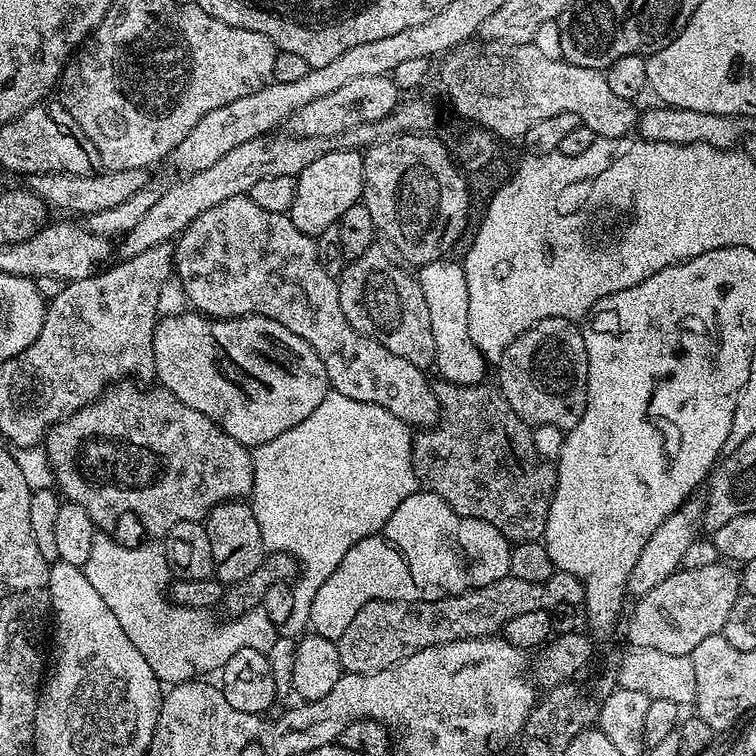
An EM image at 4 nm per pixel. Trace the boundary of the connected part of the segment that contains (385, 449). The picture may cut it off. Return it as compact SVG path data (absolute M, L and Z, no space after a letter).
M329 390L326 398L322 398L322 403L318 405L318 410L314 410L314 414L310 414L310 418L298 422L298 426L286 430L286 434L278 434L278 438L258 446L252 452L254 482L252 483L250 503L254 518L258 518L258 530L262 530L262 542L269 553L286 552L289 557L295 558L298 563L298 575L300 574L300 577L294 580L292 584L294 614L290 614L290 618L286 618L286 622L279 625L279 635L293 638L300 638L305 635L310 618L310 602L314 602L314 594L318 594L322 582L326 582L326 578L330 578L330 574L334 574L334 570L338 570L342 558L346 558L346 554L358 541L372 536L375 532L380 532L382 526L390 518L390 514L394 514L394 510L398 510L398 506L402 506L402 502L406 502L406 498L410 498L410 494L417 491L416 471L412 469L412 441L414 436L413 433L408 432L411 432L409 425L403 424L398 418L394 418L394 414L390 414L382 406L358 402L354 398L346 398L346 394L338 394Z

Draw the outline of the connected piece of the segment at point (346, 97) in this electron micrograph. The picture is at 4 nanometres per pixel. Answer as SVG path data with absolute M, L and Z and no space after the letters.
M374 74L370 78L354 78L346 82L346 86L338 86L338 90L326 94L323 98L306 102L306 106L302 106L302 110L298 113L299 131L305 136L338 138L341 133L348 132L352 128L385 120L397 108L401 100L401 88L391 75Z

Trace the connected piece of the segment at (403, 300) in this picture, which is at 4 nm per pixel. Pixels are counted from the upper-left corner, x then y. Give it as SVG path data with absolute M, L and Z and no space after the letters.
M380 246L366 250L357 260L345 263L338 277L342 314L364 336L374 338L386 350L406 358L415 368L428 370L435 365L436 347L434 330L430 330L430 310L422 298L419 279L403 272L396 264L388 261Z

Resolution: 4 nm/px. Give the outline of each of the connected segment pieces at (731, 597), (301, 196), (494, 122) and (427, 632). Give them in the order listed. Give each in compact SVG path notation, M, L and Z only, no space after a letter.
M721 562L714 566L701 568L681 567L680 571L670 574L666 582L658 582L654 590L643 593L628 616L628 644L633 648L662 650L665 654L691 656L694 646L699 646L705 638L721 635L726 617L734 607L734 602L742 594L741 577L731 563Z
M337 147L314 158L314 162L310 162L310 166L296 177L296 193L290 215L298 230L315 238L322 234L322 230L339 225L342 214L346 214L350 206L361 203L363 195L363 155L356 150Z
M476 43L461 44L443 57L444 88L458 115L490 129L497 138L522 138L534 122L553 114L578 114L582 124L605 140L627 136L637 127L637 105L613 94L601 69L546 58L533 43Z
M553 571L546 582L522 582L522 578L509 574L490 586L472 588L469 592L441 600L370 600L362 610L358 610L358 614L354 614L350 626L342 630L335 644L344 672L374 674L393 668L395 664L418 654L418 650L426 650L430 646L495 637L510 618L519 618L534 610L551 612L559 604L580 606L583 602L584 583L574 578L574 574Z

